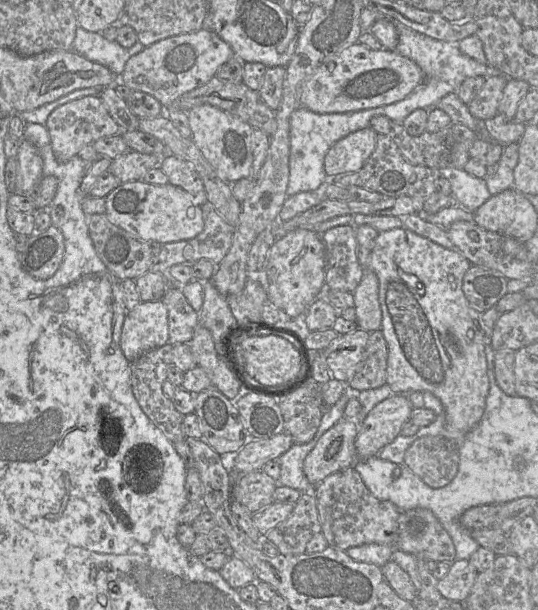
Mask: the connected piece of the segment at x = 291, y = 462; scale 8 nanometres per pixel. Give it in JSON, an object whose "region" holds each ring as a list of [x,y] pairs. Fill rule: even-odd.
{"region":[[[315,436],[307,443],[294,444],[277,459],[280,465],[278,485],[290,487],[302,493],[311,492],[313,486],[303,472],[303,463],[320,437]]]}

